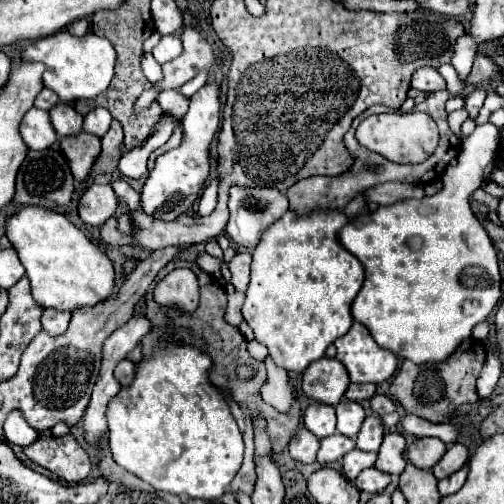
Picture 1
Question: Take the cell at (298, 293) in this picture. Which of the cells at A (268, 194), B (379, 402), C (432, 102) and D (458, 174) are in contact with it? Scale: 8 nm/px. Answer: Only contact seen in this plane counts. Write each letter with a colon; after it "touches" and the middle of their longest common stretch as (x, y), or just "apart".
A: touches (266, 229)
B: apart
C: touches (314, 211)
D: touches (358, 261)

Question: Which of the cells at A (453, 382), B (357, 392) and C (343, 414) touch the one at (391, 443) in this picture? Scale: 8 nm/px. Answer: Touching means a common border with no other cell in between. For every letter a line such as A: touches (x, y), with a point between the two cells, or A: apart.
A: apart
B: apart
C: apart

